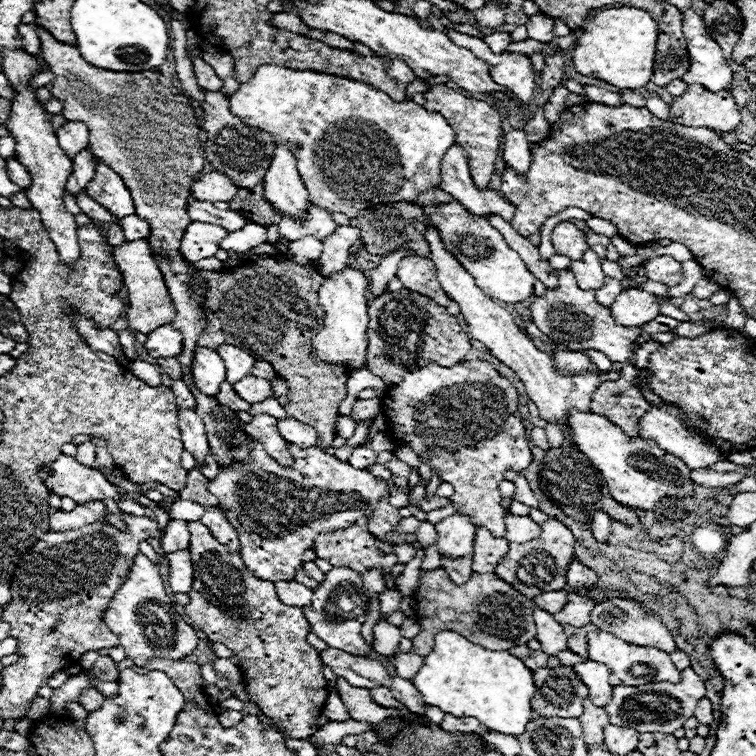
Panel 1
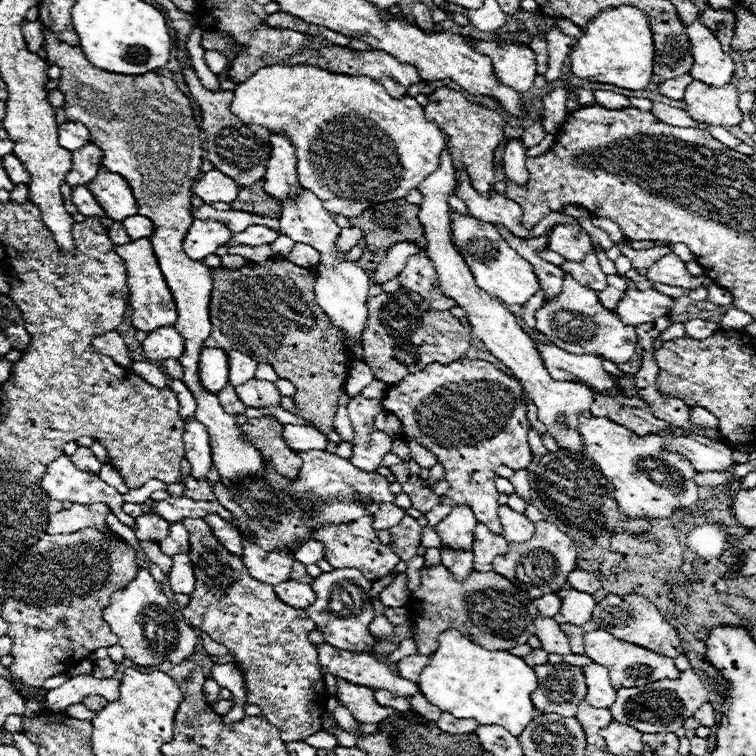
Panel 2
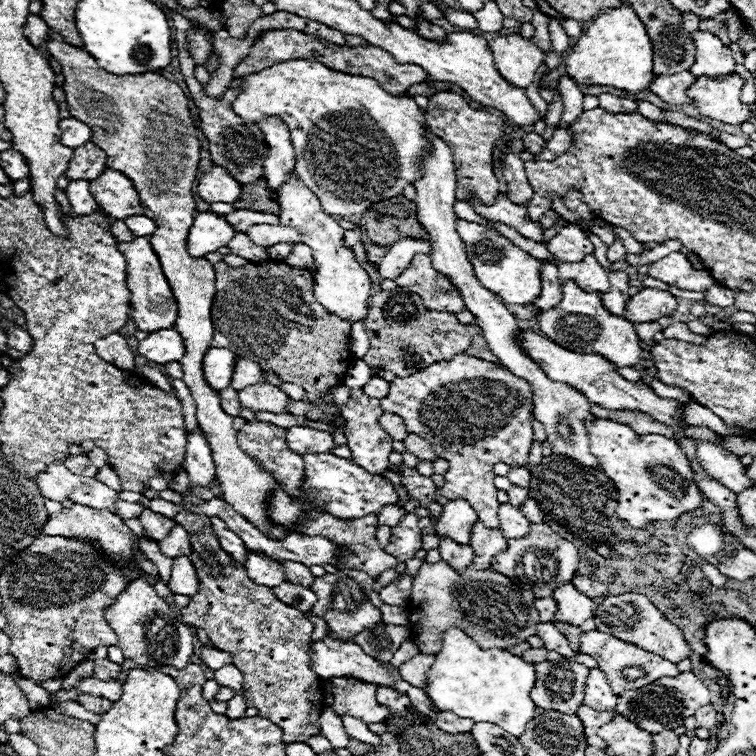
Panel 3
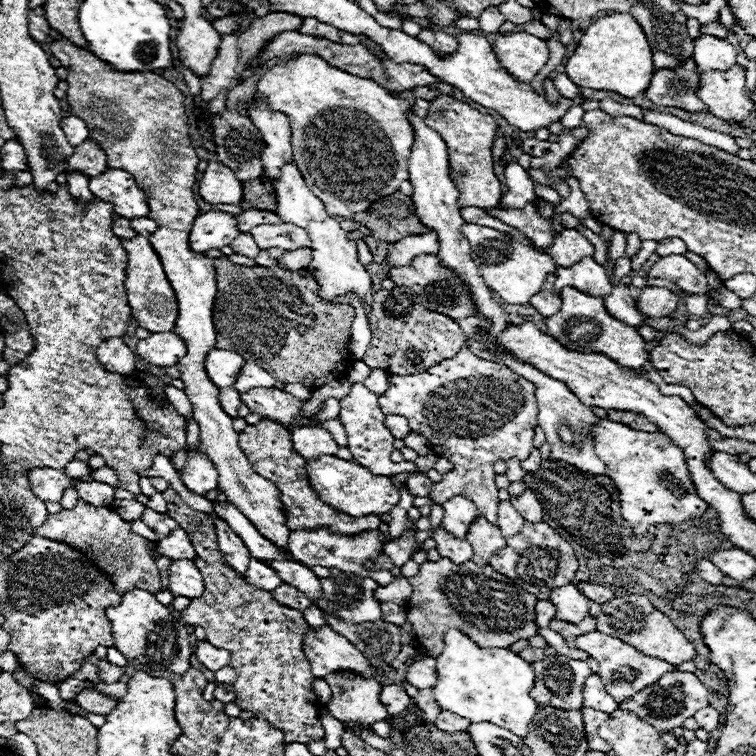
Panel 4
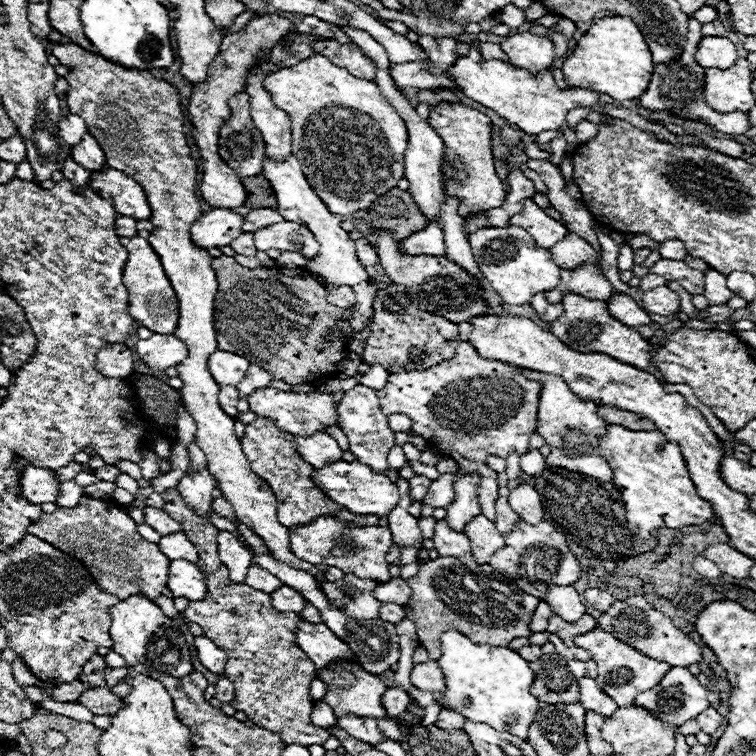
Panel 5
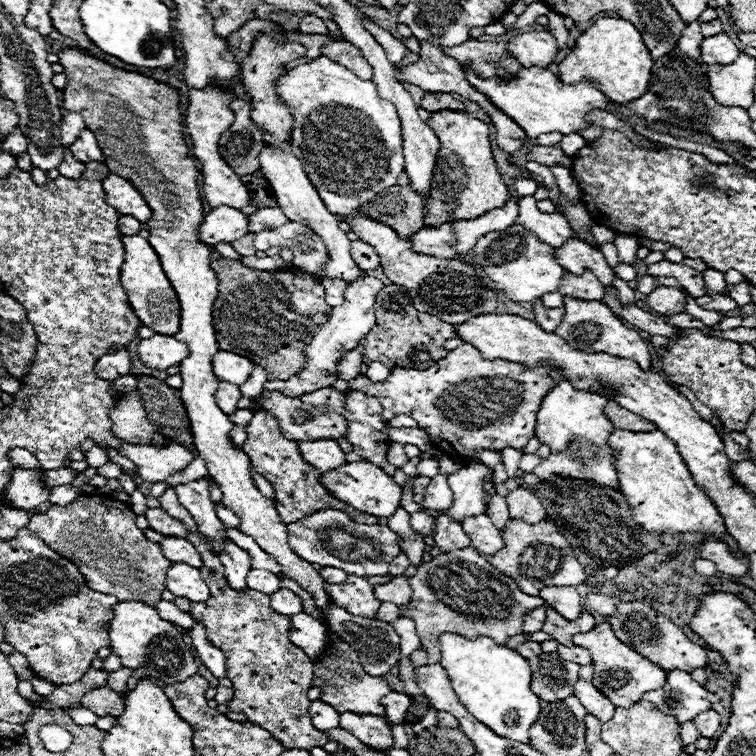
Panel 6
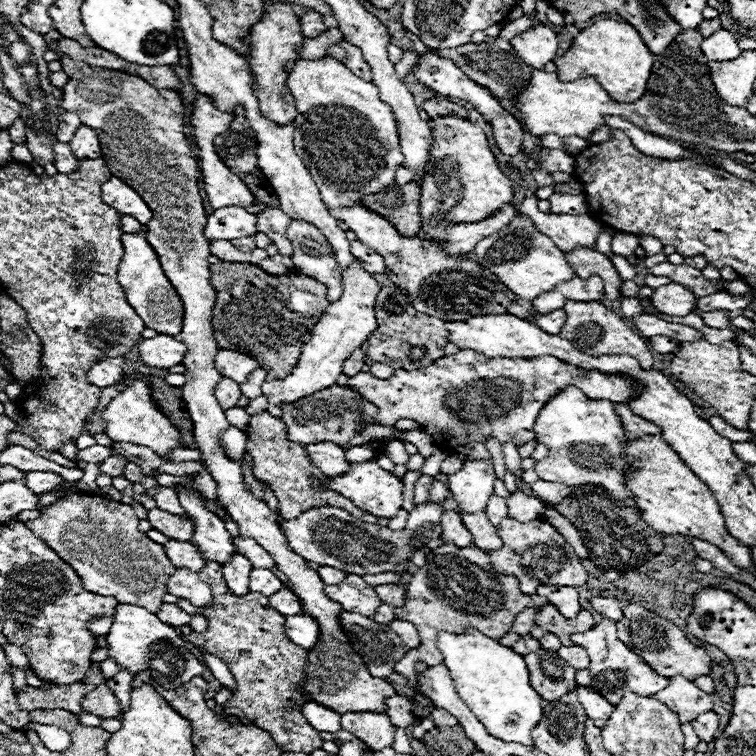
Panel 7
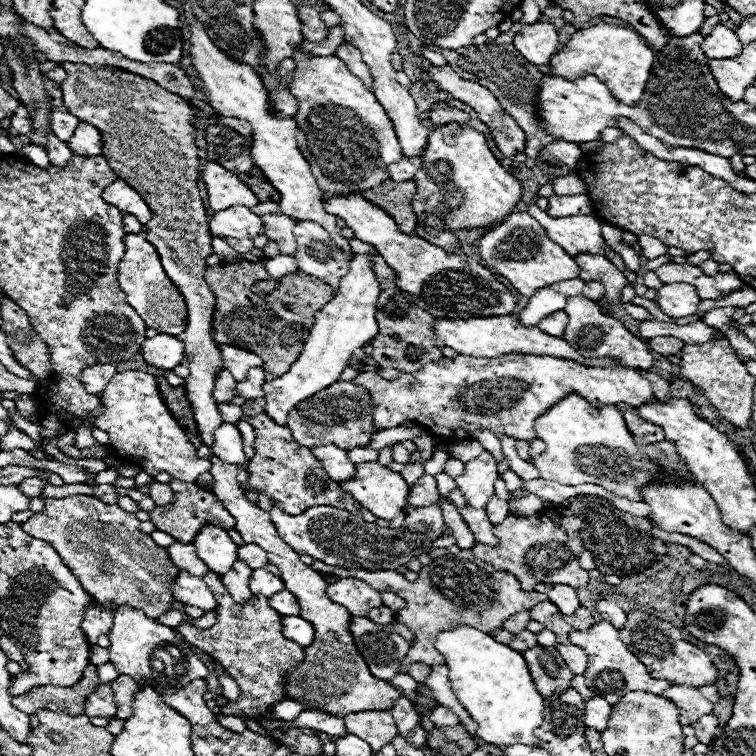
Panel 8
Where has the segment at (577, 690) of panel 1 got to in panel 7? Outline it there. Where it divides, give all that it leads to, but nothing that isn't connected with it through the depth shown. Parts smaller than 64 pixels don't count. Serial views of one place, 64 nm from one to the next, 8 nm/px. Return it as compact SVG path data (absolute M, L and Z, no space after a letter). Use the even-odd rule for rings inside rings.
M538 650L524 656L530 670L530 684L544 700L558 700L574 690L576 668L552 650Z

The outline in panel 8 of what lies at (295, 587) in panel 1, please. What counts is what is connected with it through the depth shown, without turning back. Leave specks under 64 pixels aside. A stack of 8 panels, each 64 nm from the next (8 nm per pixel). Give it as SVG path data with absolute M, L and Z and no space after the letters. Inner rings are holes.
M282 590L282 592L274 594L274 596L270 596L268 604L270 604L270 608L274 608L282 616L298 616L298 612L300 612L296 596L292 592L288 592L288 590Z

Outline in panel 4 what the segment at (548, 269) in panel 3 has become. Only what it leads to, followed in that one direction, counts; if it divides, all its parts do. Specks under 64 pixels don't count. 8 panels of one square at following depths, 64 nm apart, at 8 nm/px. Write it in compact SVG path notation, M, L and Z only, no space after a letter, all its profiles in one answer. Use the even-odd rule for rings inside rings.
M550 272L550 276L546 278L546 288L542 288L542 292L538 292L538 296L532 296L532 300L530 300L530 304L532 304L544 318L556 314L556 312L562 308L560 296L554 294L554 280L556 280L556 274Z

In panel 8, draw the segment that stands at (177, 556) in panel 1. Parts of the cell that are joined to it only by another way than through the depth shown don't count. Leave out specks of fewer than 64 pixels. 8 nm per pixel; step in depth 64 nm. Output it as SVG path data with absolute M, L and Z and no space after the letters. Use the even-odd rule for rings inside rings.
M180 570L176 580L172 582L172 596L184 604L202 608L204 612L216 608L216 600L210 588L204 584L204 580L198 576L192 576L186 570Z

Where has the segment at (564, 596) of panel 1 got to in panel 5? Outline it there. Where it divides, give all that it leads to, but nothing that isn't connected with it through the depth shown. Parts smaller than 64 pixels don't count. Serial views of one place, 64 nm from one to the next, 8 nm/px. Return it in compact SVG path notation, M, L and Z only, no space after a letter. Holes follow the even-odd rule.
M542 600L538 604L538 608L534 610L534 616L532 616L532 622L530 622L530 630L532 632L546 632L546 624L548 624L552 614L554 614L552 608Z

